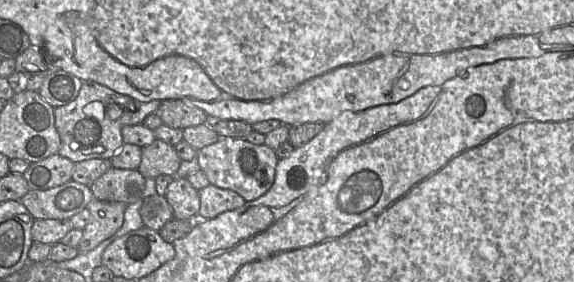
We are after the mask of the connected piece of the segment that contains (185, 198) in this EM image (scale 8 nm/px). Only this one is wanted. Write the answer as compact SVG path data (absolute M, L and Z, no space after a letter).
M173 177L168 185L165 198L170 204L175 218L189 221L198 219L199 192L187 178Z

